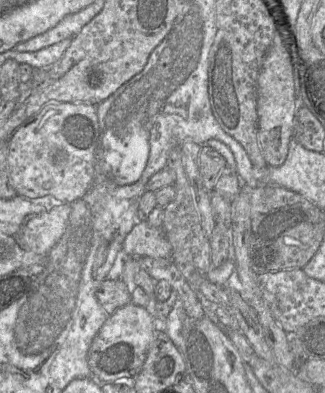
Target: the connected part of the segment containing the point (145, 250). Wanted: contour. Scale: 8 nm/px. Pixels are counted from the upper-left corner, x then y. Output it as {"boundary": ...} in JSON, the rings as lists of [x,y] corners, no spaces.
{"boundary":[[[138,222],[125,237],[121,253],[126,257],[171,258],[171,246],[162,229]]]}

